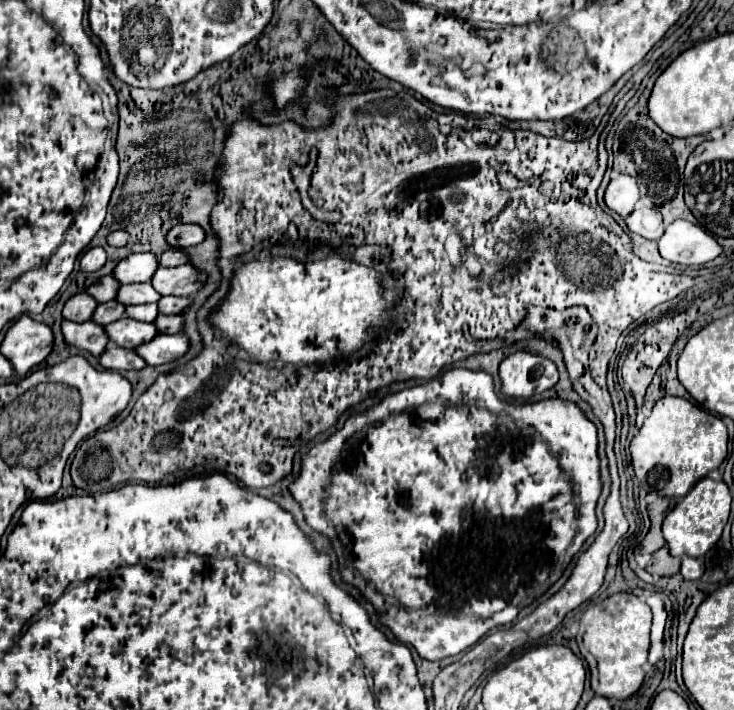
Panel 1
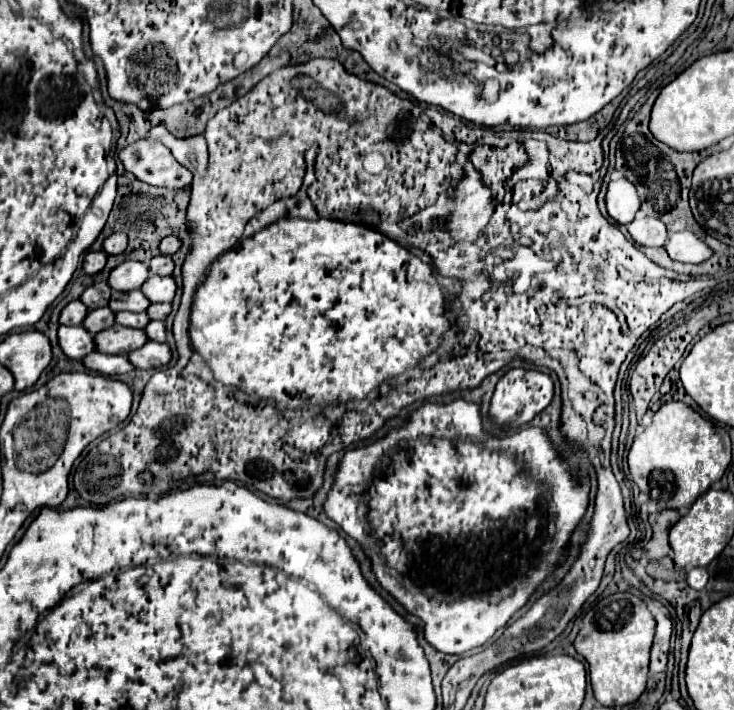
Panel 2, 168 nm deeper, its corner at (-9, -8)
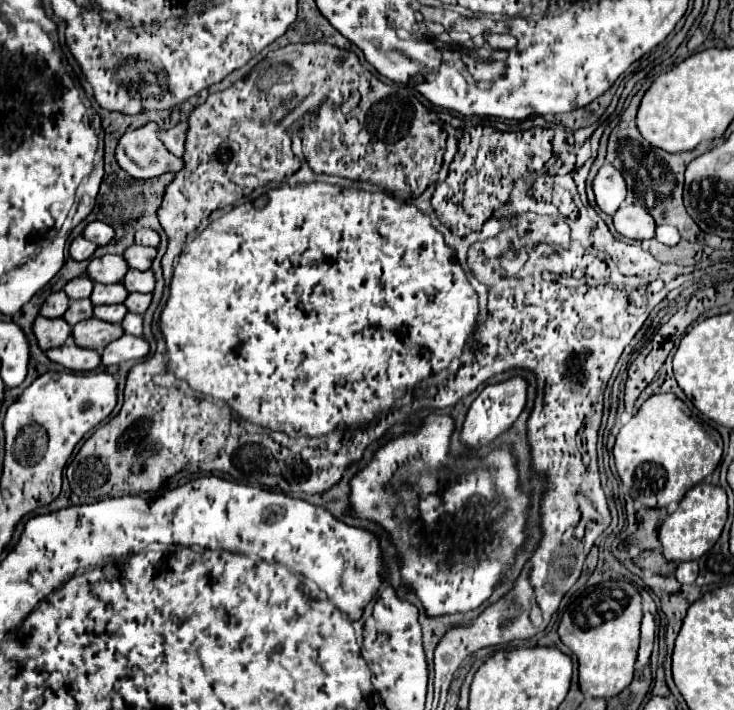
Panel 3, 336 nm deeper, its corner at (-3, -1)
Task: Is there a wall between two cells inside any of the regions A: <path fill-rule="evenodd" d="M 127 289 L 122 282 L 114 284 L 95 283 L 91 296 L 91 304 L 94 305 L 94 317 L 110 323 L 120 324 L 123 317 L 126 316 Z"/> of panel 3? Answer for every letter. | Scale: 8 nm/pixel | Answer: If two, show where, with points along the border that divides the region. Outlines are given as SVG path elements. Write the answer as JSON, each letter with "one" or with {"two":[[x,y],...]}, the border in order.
{"A":{"two":[[123,304],[112,303],[94,306]]}}

